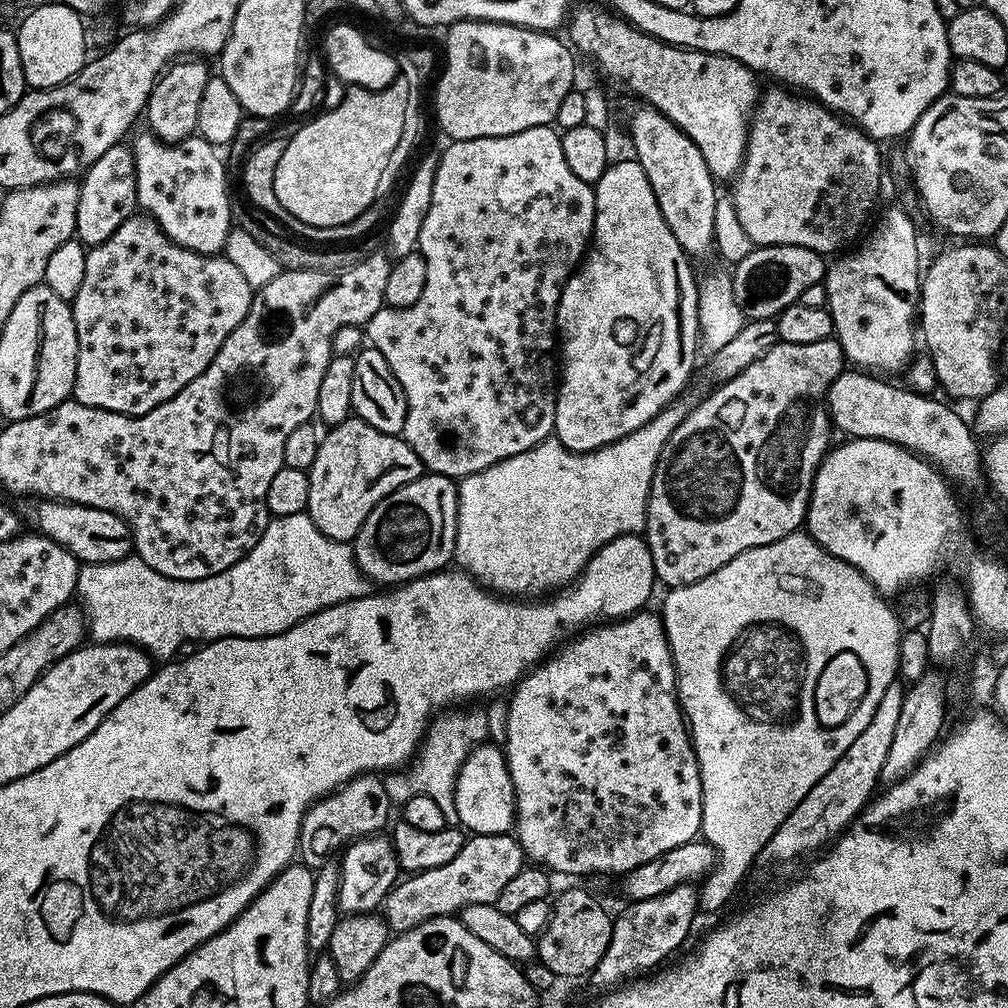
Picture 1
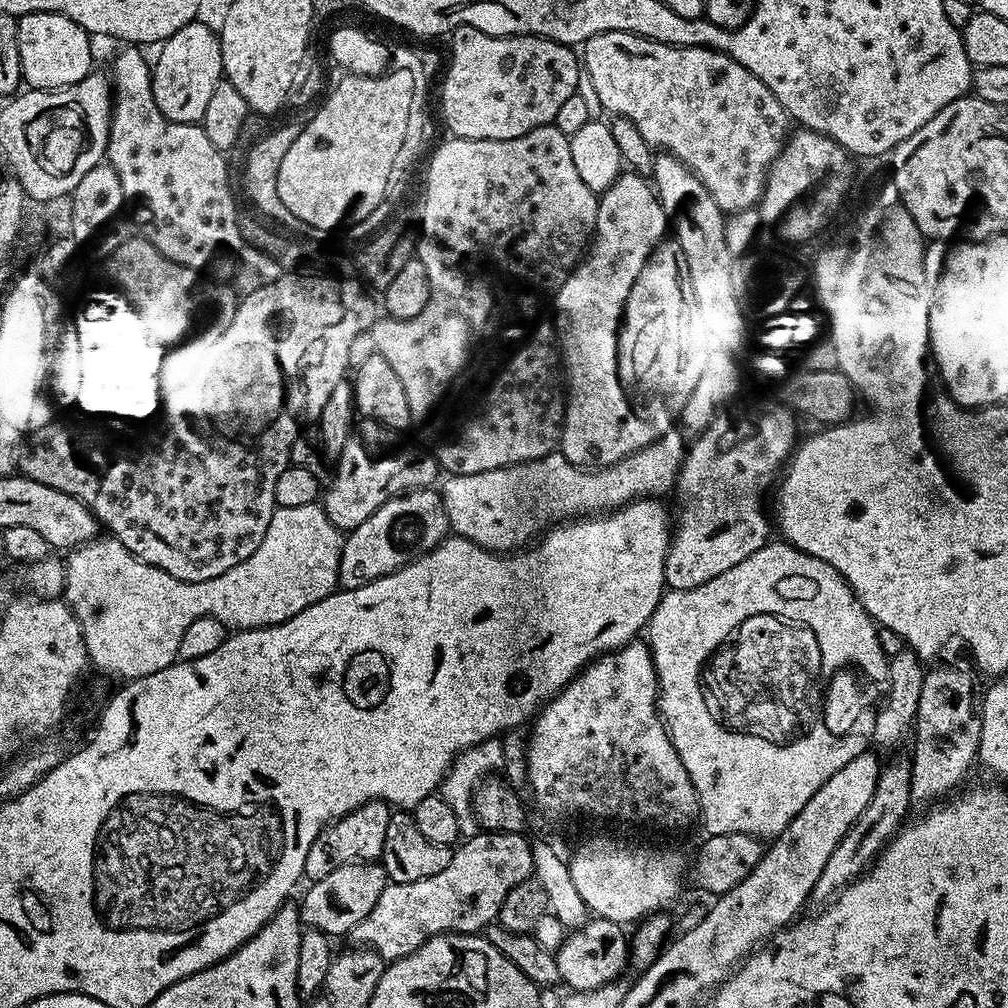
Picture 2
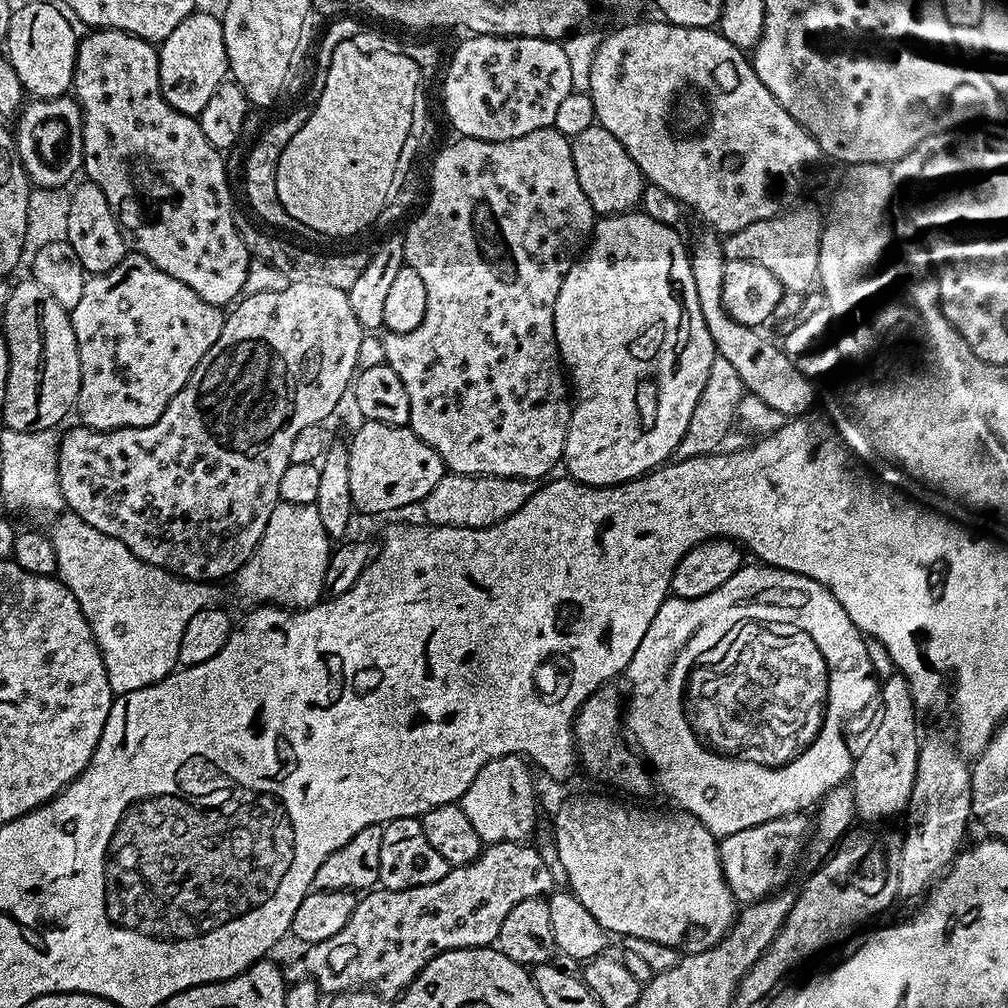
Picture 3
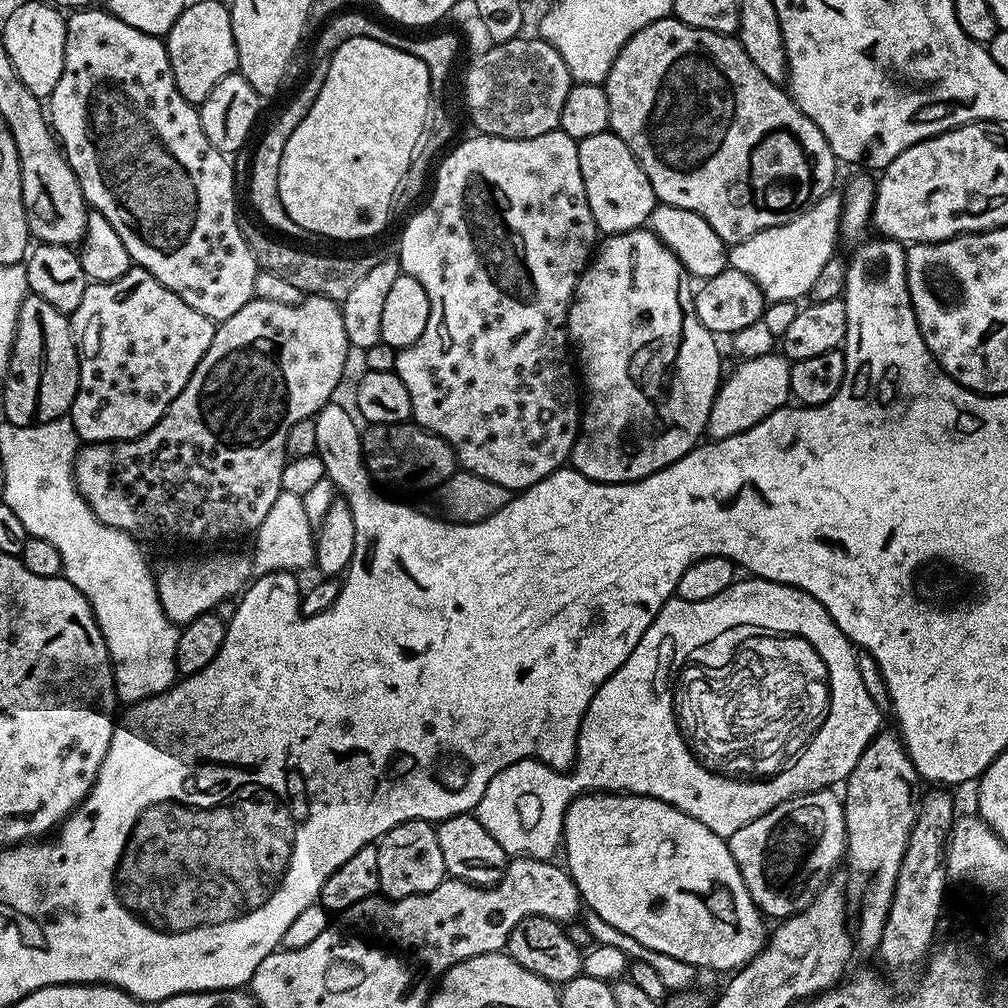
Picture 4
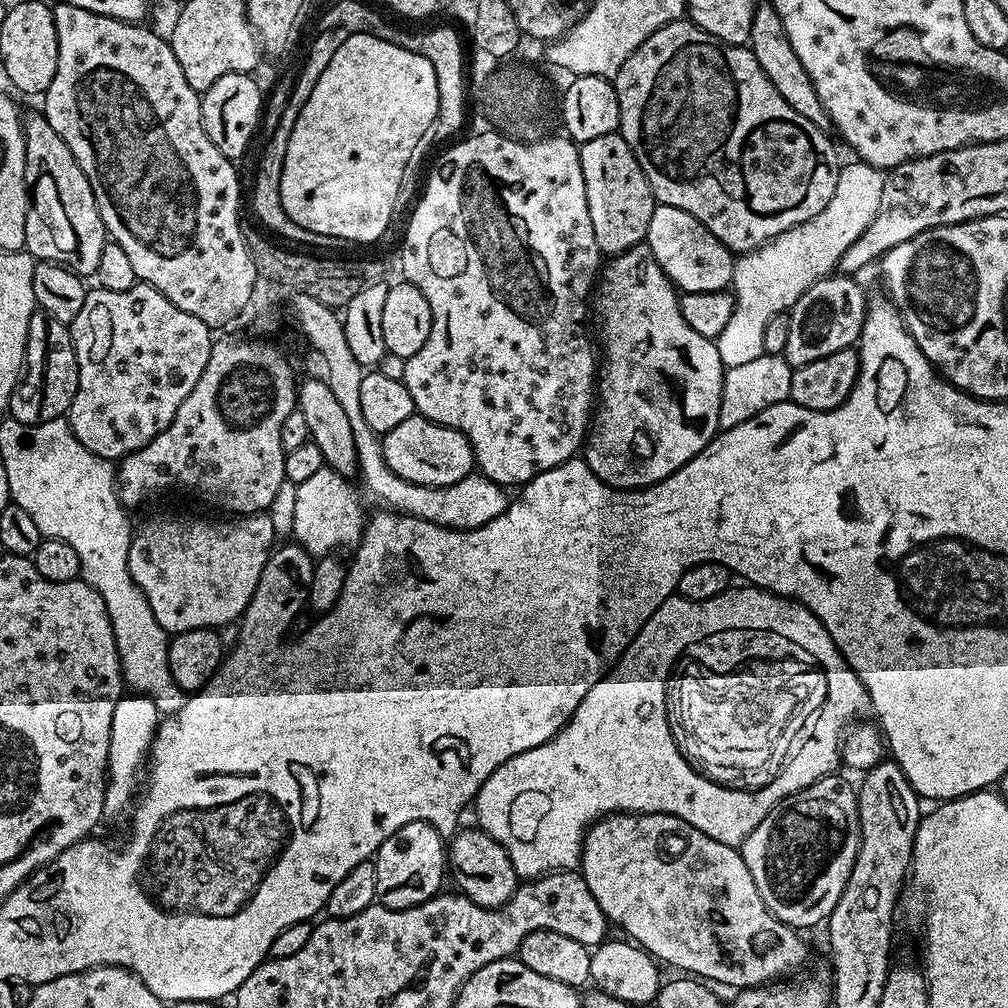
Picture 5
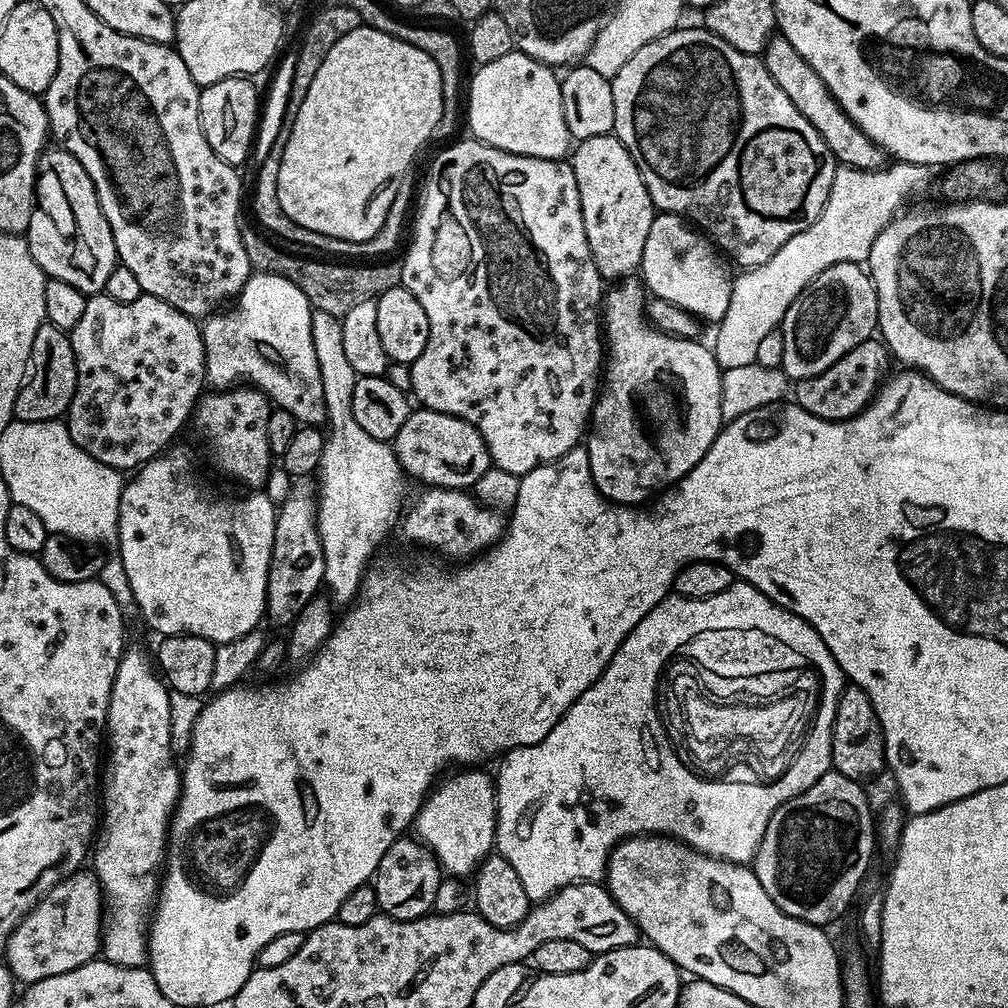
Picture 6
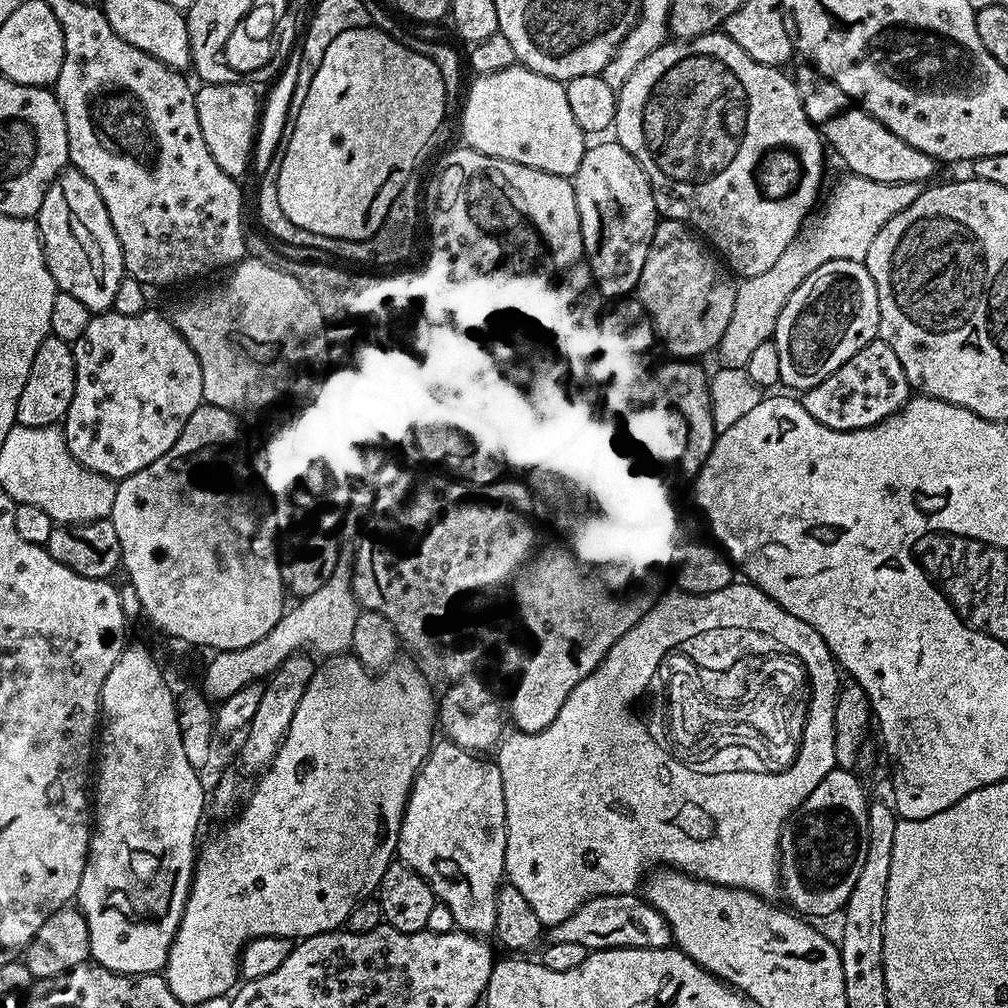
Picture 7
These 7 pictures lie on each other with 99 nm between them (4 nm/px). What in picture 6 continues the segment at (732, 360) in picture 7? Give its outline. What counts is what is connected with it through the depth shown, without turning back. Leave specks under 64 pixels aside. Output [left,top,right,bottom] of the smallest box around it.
[714,162,932,369]

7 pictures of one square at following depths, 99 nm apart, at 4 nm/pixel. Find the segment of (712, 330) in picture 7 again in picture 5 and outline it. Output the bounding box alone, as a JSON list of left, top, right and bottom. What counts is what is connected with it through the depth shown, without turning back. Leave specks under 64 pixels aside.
[646,204,734,293]

